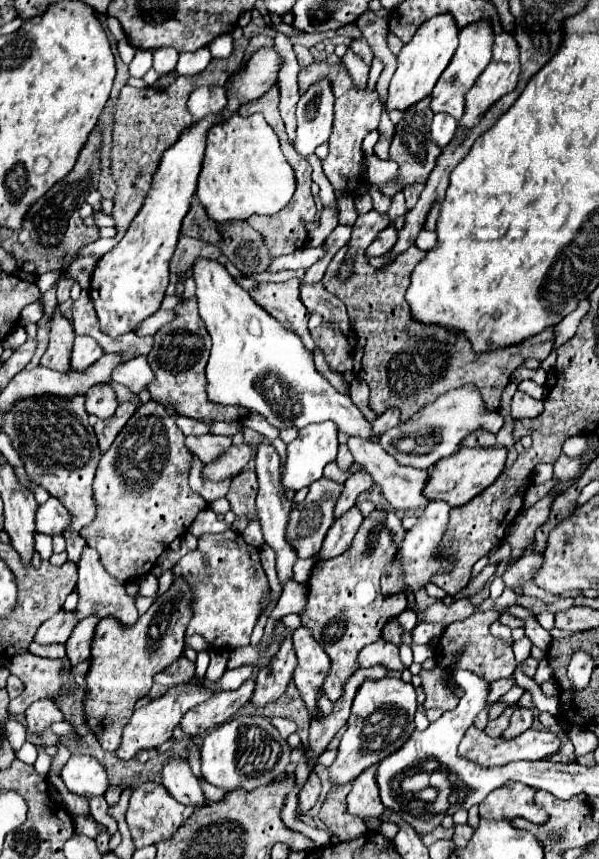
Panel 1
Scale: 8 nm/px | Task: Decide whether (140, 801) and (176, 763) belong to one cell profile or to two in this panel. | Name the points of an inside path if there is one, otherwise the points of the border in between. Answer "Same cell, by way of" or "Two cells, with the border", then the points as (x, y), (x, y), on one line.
Two cells, with the border (163, 785), (176, 801), (184, 805), (193, 805), (197, 808)

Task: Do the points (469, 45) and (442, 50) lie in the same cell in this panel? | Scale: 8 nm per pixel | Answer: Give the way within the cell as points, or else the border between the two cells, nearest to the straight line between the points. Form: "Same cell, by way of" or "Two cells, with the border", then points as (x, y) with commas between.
Two cells, with the border (431, 96), (440, 75), (442, 75), (444, 69), (448, 68), (459, 45), (459, 30)

